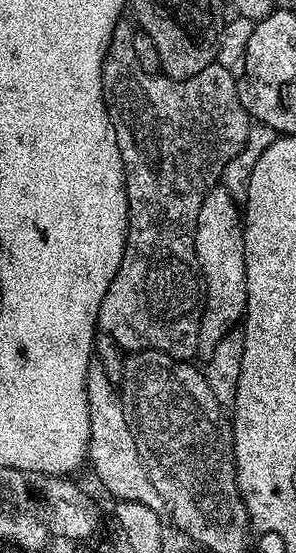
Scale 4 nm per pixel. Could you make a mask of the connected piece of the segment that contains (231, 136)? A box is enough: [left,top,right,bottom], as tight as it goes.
[98,20,253,360]

